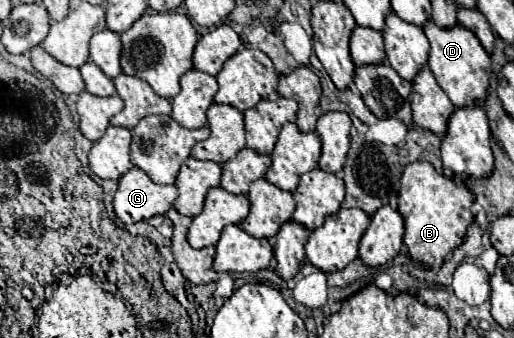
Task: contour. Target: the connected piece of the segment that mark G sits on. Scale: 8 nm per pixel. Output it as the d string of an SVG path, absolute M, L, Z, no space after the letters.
M132 168L118 180L112 206L116 216L128 226L156 214L166 214L172 208L172 200L176 200L174 184L158 186L146 172Z

